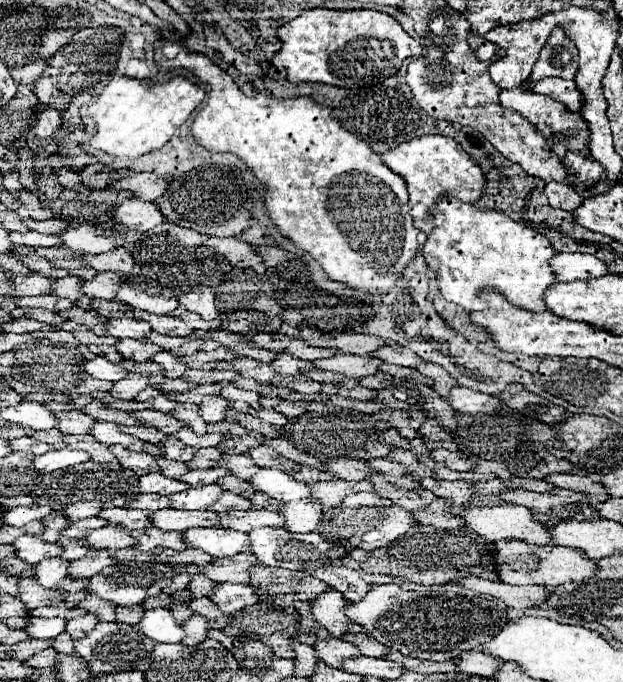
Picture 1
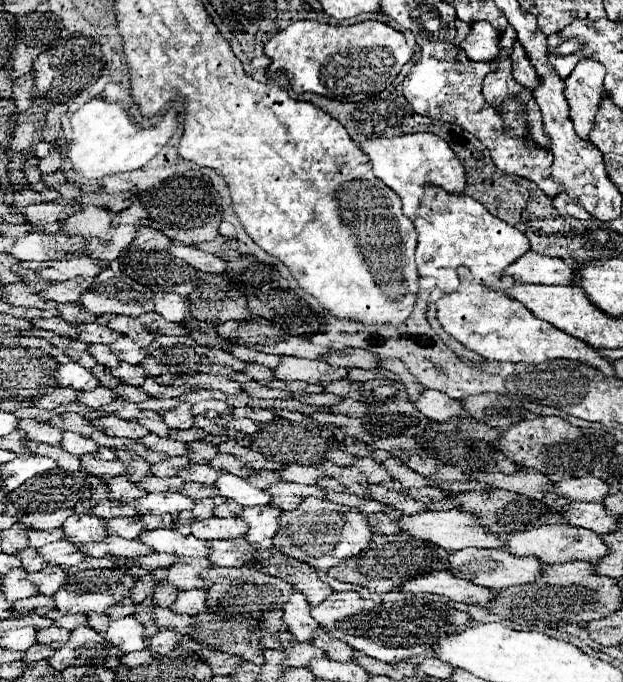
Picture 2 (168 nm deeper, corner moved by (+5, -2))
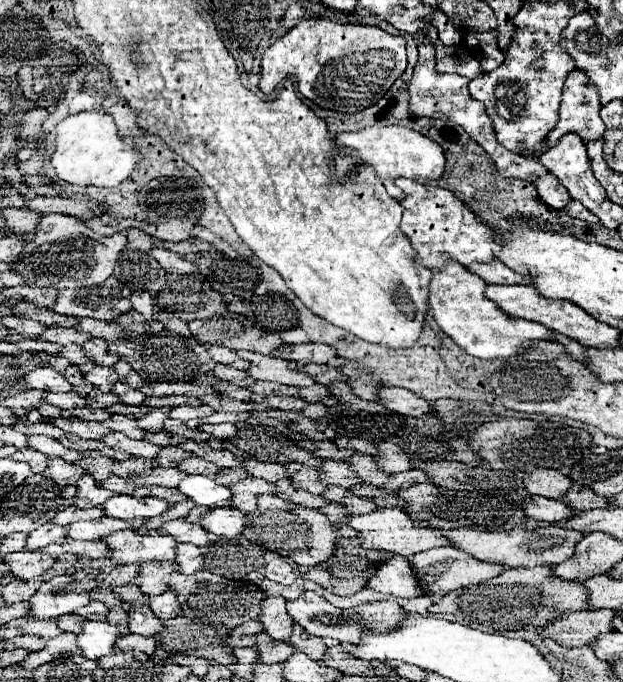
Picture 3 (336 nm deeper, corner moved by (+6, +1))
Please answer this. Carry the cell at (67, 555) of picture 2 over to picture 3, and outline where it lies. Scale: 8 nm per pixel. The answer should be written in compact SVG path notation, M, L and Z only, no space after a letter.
M18 551L18 553L6 555L4 559L10 567L10 573L16 579L24 579L24 581L34 581L34 579L42 577L56 563L54 557L50 557L42 551Z

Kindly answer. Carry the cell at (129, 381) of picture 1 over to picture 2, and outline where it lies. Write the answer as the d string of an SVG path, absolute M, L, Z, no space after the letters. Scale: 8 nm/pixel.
M99 386L99 388L91 390L91 392L81 392L81 394L77 396L77 402L81 402L81 404L97 410L97 408L107 406L107 404L113 402L113 392L111 392L111 388Z

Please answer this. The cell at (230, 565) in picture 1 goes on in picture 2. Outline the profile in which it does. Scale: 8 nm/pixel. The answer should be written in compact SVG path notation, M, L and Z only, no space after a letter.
M179 558L175 564L169 566L165 580L177 590L205 588L207 580L199 580L199 572L207 566L211 566L207 558Z

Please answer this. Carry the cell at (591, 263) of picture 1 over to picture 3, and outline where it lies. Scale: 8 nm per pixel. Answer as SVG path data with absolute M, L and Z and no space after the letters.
M502 261L492 263L474 263L468 267L472 273L480 275L486 283L500 283L500 285L514 285L514 283L530 283L530 273L514 273Z

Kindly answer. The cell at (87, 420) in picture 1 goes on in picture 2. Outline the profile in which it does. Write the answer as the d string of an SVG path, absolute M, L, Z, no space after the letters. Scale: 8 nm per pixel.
M21 420L17 430L23 432L27 440L33 440L39 444L57 444L61 436L59 428L51 428L49 424L43 424L37 420Z

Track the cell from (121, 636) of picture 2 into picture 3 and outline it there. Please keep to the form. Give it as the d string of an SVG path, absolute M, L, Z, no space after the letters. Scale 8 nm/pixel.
M86 621L84 629L78 633L78 647L88 659L98 659L102 655L118 653L116 639L122 637L122 625L108 621Z

